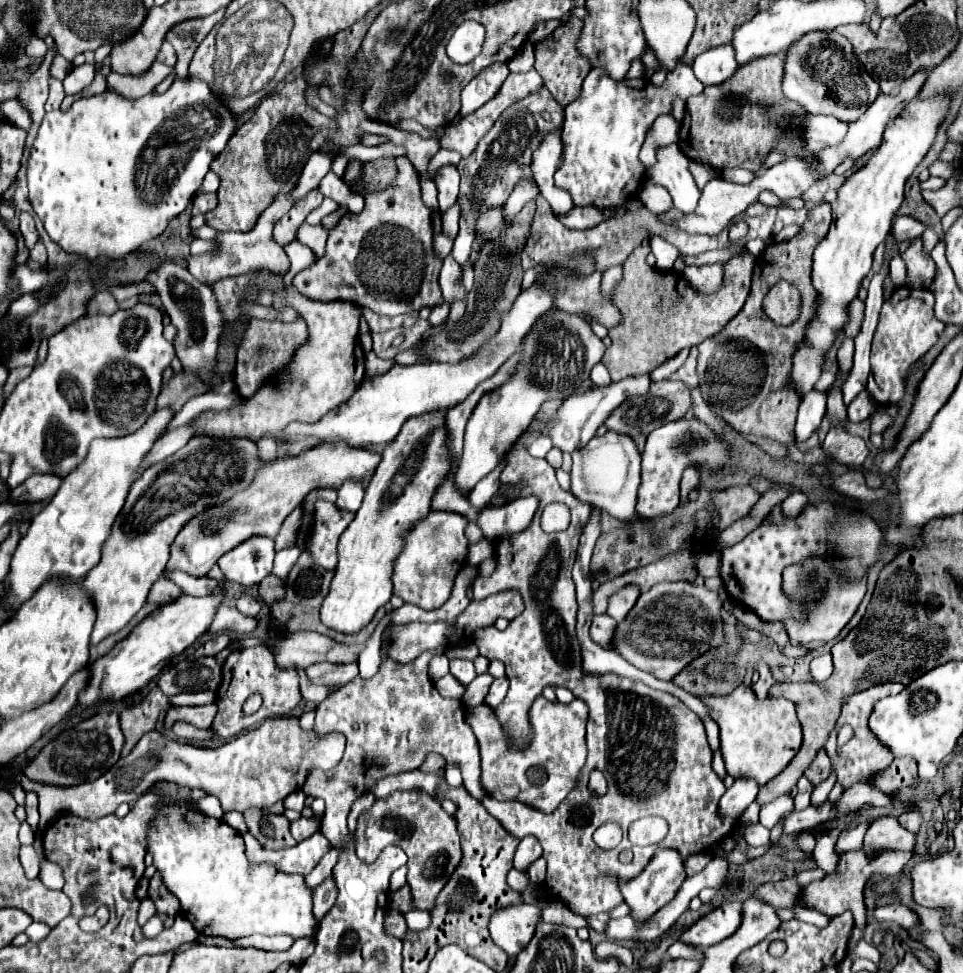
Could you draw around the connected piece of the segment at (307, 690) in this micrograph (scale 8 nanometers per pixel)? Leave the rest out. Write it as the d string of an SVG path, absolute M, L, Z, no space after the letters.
M297 669L300 676L299 688L302 691L302 699L308 703L318 705L326 695L330 695L330 687L318 687L318 685L308 685L304 669Z

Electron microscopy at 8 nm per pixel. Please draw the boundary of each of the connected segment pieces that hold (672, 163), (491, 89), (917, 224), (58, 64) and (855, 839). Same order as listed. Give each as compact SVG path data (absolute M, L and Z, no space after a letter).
M676 143L656 149L656 165L648 171L648 181L664 185L674 201L674 207L682 213L692 213L700 199L700 189L688 171L688 157Z
M492 65L488 69L482 69L468 85L462 89L462 109L460 115L466 117L474 113L478 107L482 107L488 99L496 95L504 79L508 77L508 67L506 65Z
M902 215L902 217L896 217L894 223L892 223L892 233L898 241L904 241L904 239L916 239L924 233L926 229L926 223L914 219L914 217L908 217L908 215Z
M56 53L56 55L54 55L54 61L52 61L52 71L50 71L50 75L56 77L56 79L64 79L70 69L72 69L70 61L66 61L62 55Z
M866 819L866 821L862 821L856 829L852 829L852 831L842 831L834 848L836 855L840 855L840 853L844 853L844 851L858 849L856 845L862 845L864 835L866 835L866 831L870 829L870 825L872 825L872 819Z

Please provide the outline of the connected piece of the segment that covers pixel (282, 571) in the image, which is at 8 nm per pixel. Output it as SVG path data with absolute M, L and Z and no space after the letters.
M290 545L282 551L276 553L276 559L274 559L274 575L278 577L286 577L292 569L292 565L296 563L296 557L300 557L300 547L298 545Z

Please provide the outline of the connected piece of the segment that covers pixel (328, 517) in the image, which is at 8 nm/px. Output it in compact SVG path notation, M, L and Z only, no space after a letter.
M316 501L314 511L314 525L312 525L312 543L310 543L310 557L324 569L332 571L336 567L336 545L342 531L352 521L354 513L336 507L336 503Z

